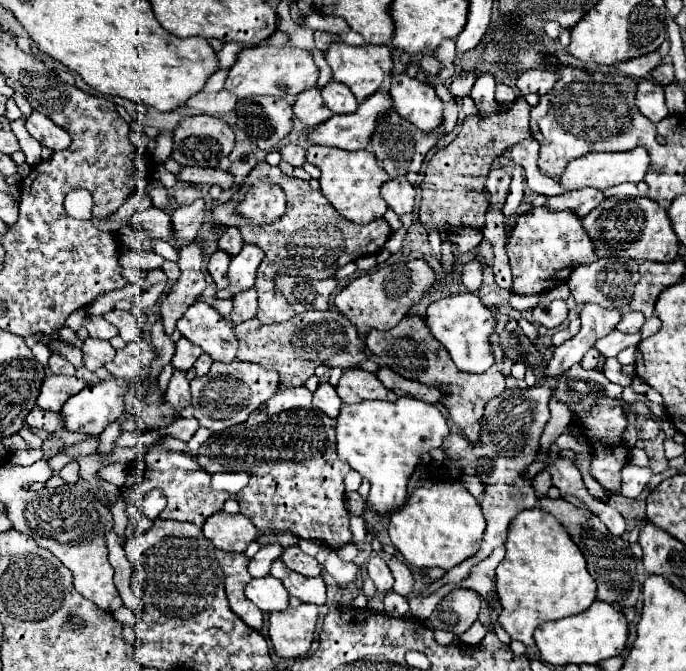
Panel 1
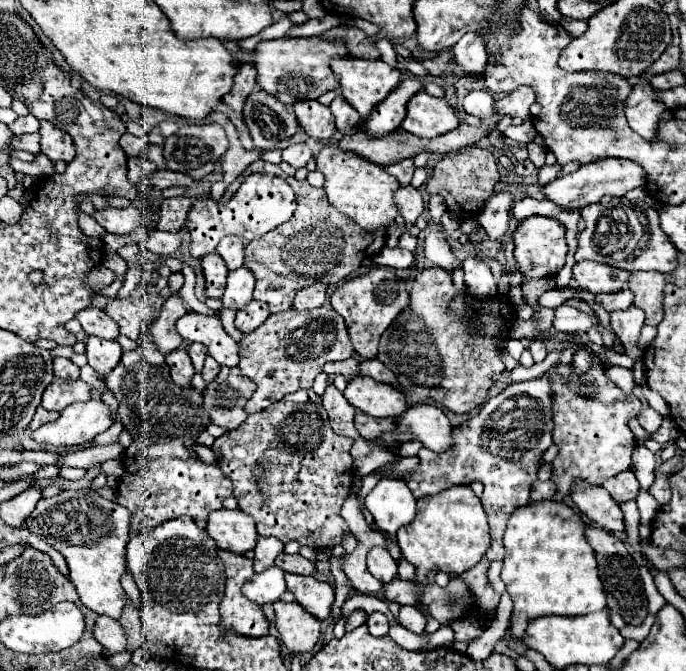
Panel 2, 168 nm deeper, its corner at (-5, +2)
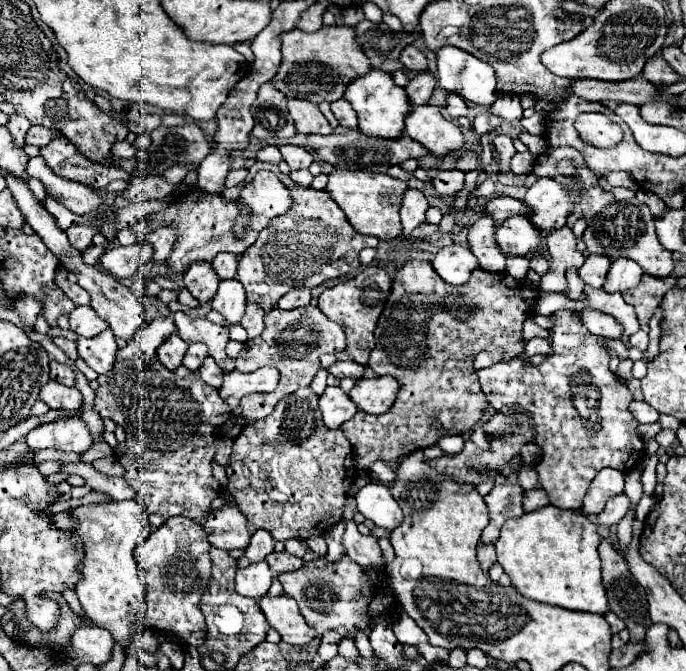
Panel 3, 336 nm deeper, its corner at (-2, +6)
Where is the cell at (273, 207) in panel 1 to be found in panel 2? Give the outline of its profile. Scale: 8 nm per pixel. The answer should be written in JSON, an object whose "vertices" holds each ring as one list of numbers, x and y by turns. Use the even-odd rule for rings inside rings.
{"vertices":[[253,173,246,177,239,191,227,203,217,203,213,199,195,201,189,211,187,223,187,229,191,233,191,255,195,259,201,259,203,255,213,253,217,249,219,239,225,235,239,235,245,241,257,239,275,229,277,225,289,221,295,207,295,193,285,179,267,173]]}

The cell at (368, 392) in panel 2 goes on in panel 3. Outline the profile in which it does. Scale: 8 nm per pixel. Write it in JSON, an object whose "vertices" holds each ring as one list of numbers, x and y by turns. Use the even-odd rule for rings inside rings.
{"vertices":[[390,375,360,379,356,387,350,391,350,399,358,405,358,409,370,415,382,415,396,401,398,389,400,389,398,381]]}

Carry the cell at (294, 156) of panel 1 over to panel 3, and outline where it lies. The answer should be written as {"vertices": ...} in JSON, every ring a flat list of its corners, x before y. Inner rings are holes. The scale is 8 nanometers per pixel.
{"vertices":[[284,145,280,147,280,153,282,153,282,159,290,165,292,171,298,171,298,169,308,169,310,163,314,161,314,155,302,147,294,147,294,145]]}

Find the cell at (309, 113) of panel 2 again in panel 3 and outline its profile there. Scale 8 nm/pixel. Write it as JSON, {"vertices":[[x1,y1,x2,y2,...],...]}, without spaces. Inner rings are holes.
{"vertices":[[290,99,288,101,288,111,296,123,296,131,310,135,310,133,320,133,320,135,328,135,332,133,326,117,320,113,318,105,310,103,310,101,302,101,302,99]]}

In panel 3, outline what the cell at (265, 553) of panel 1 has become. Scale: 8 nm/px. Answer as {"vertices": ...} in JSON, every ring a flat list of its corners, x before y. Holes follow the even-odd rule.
{"vertices":[[256,529,250,537,250,545,244,549,243,556,237,560,239,568,243,569,252,563,264,561,266,555,274,551,274,539,266,529]]}

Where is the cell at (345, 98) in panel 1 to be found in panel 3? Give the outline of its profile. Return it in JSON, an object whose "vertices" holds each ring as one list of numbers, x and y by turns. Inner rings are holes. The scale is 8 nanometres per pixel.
{"vertices":[[346,99,334,101,334,103,330,103,330,107,332,107,332,113,336,115,336,119,340,121,342,127,346,127,346,129,356,129,358,127,358,121,354,117,354,109]]}

